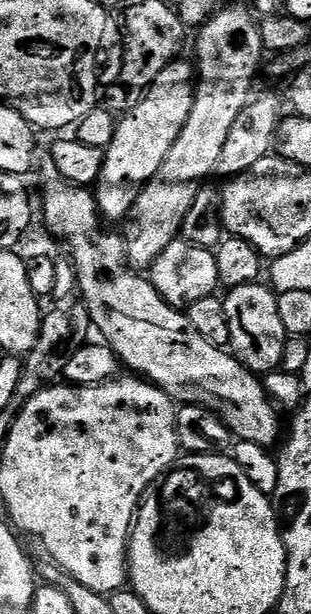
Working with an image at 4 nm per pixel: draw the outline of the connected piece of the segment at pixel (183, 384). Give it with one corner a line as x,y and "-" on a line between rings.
53,180
45,190
45,226
55,237
62,238
69,245
68,257
77,273
79,298
89,309
90,323
95,327
96,333
98,330
102,334
98,335
105,345
113,349
118,359
133,369
130,371
134,375
158,386
174,403
212,410
224,420
225,427
231,431
234,439
270,448
278,445
283,426
281,430
281,422
277,419
279,411
265,391
262,379
248,370
238,358
233,357
228,349
203,340
203,336
191,328
188,313
163,301
148,277
142,276
129,265
125,256
124,237
120,233
112,234
109,230
101,230
103,219
97,212
97,200
92,189

